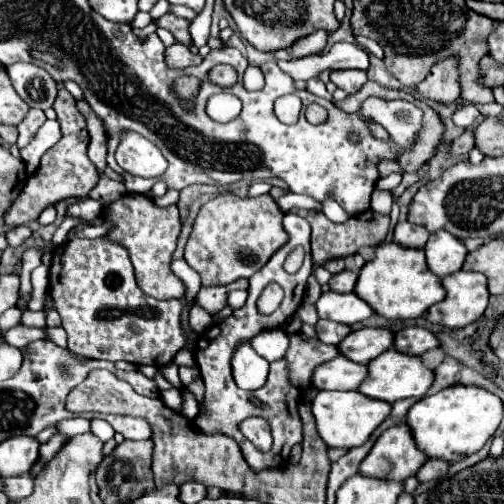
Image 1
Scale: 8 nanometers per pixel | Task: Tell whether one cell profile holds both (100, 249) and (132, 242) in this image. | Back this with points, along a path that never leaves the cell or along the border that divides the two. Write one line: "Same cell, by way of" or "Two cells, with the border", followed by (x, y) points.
Two cells, with the border (103, 237), (123, 245), (123, 248), (127, 250), (129, 258), (133, 263), (137, 284), (148, 295)

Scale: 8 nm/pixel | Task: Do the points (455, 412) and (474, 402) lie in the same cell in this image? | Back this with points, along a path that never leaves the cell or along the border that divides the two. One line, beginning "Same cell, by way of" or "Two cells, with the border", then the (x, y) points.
Same cell, by way of (464, 408)

